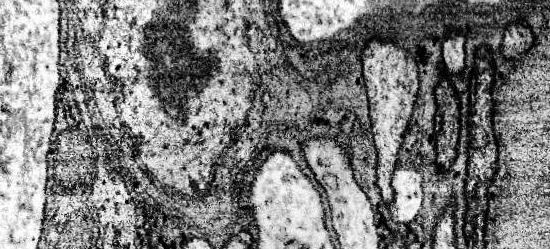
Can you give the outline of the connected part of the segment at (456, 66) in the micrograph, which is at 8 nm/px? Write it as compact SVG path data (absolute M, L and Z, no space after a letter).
M457 32L447 34L443 42L443 62L451 76L459 76L465 70L465 50L463 50L465 38Z

